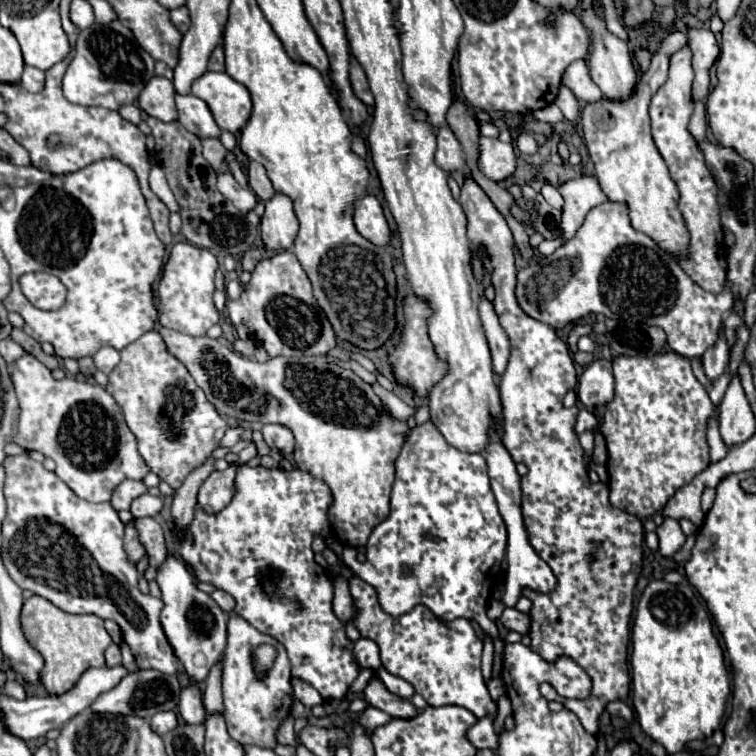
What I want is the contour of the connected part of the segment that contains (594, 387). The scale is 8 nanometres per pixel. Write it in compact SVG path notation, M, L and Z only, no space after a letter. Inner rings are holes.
M593 361L579 377L579 399L585 407L599 407L613 399L613 373L611 361Z

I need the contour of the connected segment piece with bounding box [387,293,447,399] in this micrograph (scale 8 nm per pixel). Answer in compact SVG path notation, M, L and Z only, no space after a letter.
M411 293L403 299L403 315L405 315L405 325L403 325L399 343L393 345L393 349L387 355L387 365L389 365L391 375L397 385L409 387L417 397L425 399L429 395L431 387L435 387L435 383L439 383L439 379L443 379L443 375L447 375L447 363L443 363L443 359L439 359L439 355L435 355L435 345L431 343L431 339L427 335L427 319L431 317L431 303L427 303L427 299L419 299L415 293Z

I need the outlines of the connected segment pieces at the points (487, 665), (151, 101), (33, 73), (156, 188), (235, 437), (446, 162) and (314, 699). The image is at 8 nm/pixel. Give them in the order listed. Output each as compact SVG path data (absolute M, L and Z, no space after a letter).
M485 637L483 640L483 652L481 658L482 675L487 683L492 677L492 665L494 656L494 643L490 637Z
M153 77L141 91L139 105L147 115L163 123L173 123L177 121L177 107L173 97L175 97L173 83L165 77Z
M25 65L25 71L23 71L23 77L21 77L21 85L31 91L31 93L37 93L43 89L45 85L45 73L41 69L35 69L35 67L29 67Z
M153 165L153 169L151 169L149 174L149 185L151 191L153 191L167 207L171 207L173 211L179 211L179 209L177 209L177 201L175 201L171 189L169 189L167 179L165 179L165 175L163 175L163 171L161 171L159 165Z
M231 427L227 433L225 433L225 437L221 439L221 443L219 443L219 447L225 447L225 449L229 449L229 447L233 447L233 445L237 445L237 441L239 441L239 437L241 437L241 427Z
M441 127L437 133L437 151L435 151L435 163L443 171L459 171L463 167L463 153L457 137L449 127Z
M291 679L291 685L293 685L293 693L295 697L305 705L305 707L313 707L313 705L319 705L323 703L321 695L315 691L315 687L311 687L309 683L303 683L303 679Z

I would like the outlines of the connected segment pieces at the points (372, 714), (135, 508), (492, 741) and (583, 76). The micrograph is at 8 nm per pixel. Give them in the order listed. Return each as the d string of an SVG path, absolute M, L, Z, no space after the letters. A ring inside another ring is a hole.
M367 707L367 709L365 709L363 713L359 713L353 721L361 723L361 725L367 729L367 733L371 733L375 727L385 725L389 719L391 719L391 717L389 717L385 711L377 709L377 707Z
M149 493L137 497L133 503L131 503L131 513L135 519L139 517L155 517L163 507L163 501L161 497L153 497Z
M489 717L479 719L467 733L467 739L477 747L477 749L493 749L499 747L499 735L493 729L493 721Z
M579 59L567 67L567 71L563 73L563 85L567 85L575 93L577 99L583 99L589 103L603 99L603 93L593 83L589 69L587 69L587 63L583 59Z

